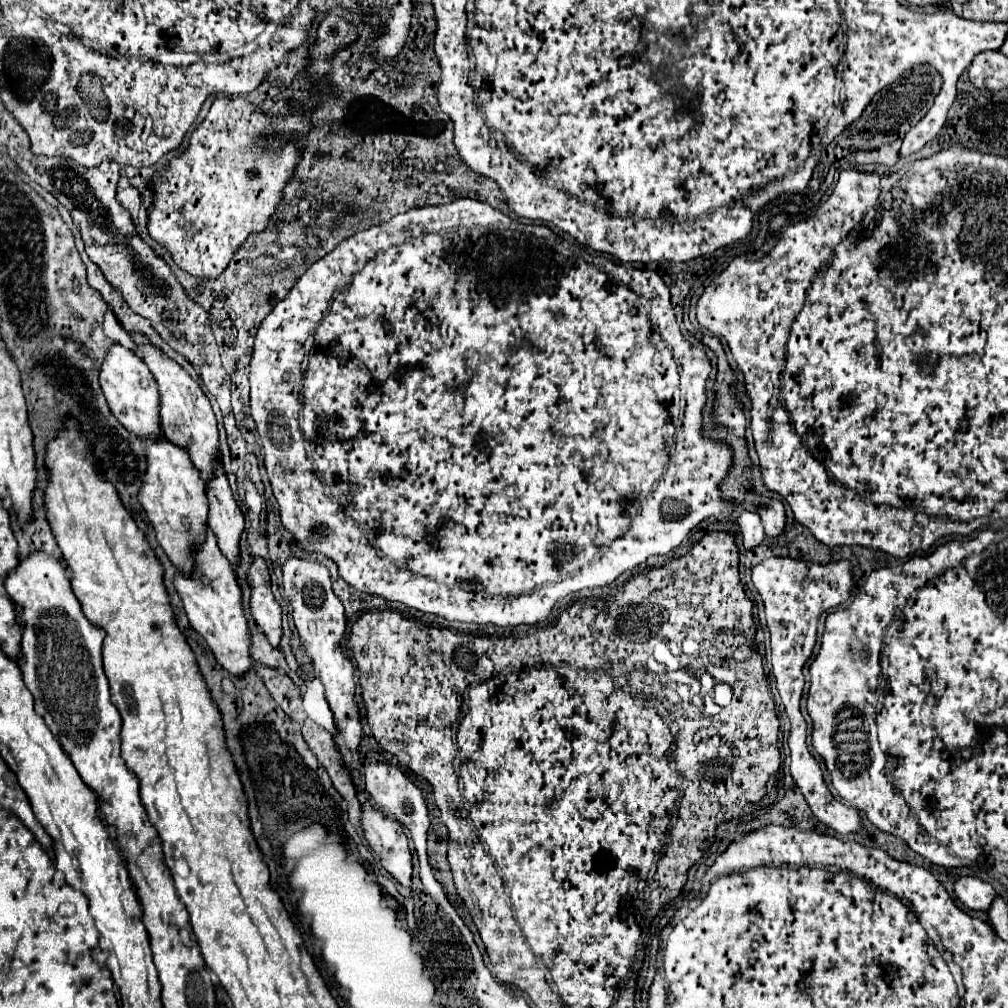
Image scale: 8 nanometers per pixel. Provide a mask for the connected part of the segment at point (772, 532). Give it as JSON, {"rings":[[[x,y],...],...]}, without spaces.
{"rings":[[[770,500],[770,504],[766,504],[764,508],[758,510],[766,536],[770,538],[778,538],[784,532],[784,524],[786,524],[786,510],[784,504],[780,500]]]}

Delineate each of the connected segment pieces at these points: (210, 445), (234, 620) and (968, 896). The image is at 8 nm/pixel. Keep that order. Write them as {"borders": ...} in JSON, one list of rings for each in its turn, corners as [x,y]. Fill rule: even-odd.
{"borders":[[[[134,334],[132,338],[134,338],[136,348],[142,354],[146,366],[150,368],[150,372],[154,374],[154,378],[158,382],[160,400],[162,400],[162,404],[160,404],[160,416],[162,416],[164,436],[172,444],[188,450],[190,460],[194,462],[194,468],[198,468],[202,480],[208,482],[214,476],[214,466],[218,466],[218,458],[220,458],[220,442],[218,442],[216,416],[212,412],[212,406],[210,406],[208,398],[200,390],[198,382],[192,380],[176,362],[172,362],[160,350],[156,350],[148,342],[148,338],[144,338],[142,334]]],[[[212,530],[208,532],[206,542],[202,544],[202,548],[198,548],[198,554],[194,558],[196,558],[196,568],[192,578],[186,578],[184,574],[180,576],[180,572],[174,578],[190,626],[204,636],[208,648],[216,656],[216,662],[224,670],[228,670],[234,676],[244,676],[252,668],[252,656],[250,656],[248,620],[242,608],[242,590],[236,582],[234,572],[230,570],[228,560],[216,546],[216,536],[212,534]]],[[[972,876],[960,878],[954,884],[954,894],[960,902],[964,902],[970,910],[976,912],[986,912],[986,908],[990,908],[996,898],[996,890],[988,882],[982,882],[980,878]]]]}

